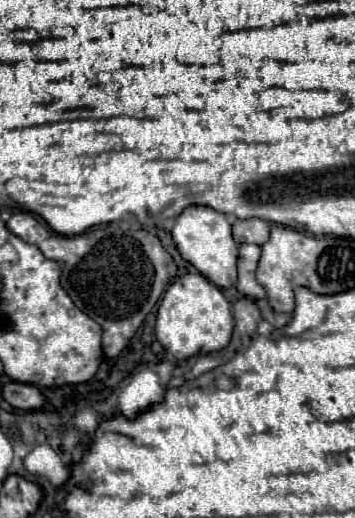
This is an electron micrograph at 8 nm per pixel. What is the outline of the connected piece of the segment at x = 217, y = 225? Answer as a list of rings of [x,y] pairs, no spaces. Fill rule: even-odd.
[[[187,207],[177,219],[171,231],[173,241],[185,261],[189,261],[199,273],[203,273],[217,287],[231,287],[237,281],[237,243],[231,233],[231,223],[225,213],[207,207]]]

